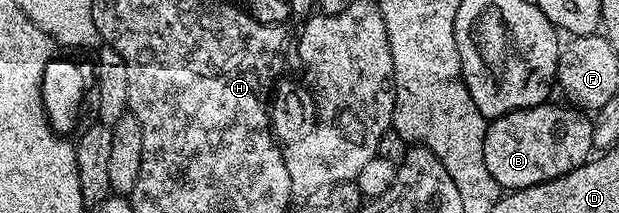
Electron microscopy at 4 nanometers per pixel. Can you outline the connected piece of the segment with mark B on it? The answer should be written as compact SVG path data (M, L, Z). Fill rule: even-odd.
M551 105L514 110L488 121L483 141L485 168L489 168L489 176L493 176L504 191L525 189L554 178L564 178L592 157L592 119L570 105Z

